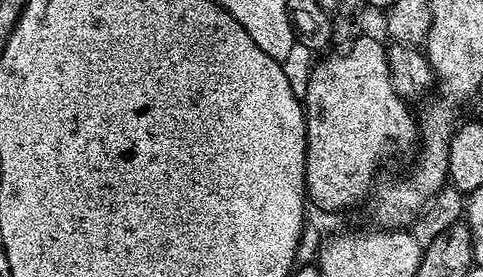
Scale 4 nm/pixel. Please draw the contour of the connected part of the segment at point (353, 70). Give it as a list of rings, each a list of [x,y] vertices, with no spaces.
[[[369,33],[362,34],[361,38],[356,39],[356,41],[354,41],[351,47],[346,51],[342,51],[340,53],[332,53],[333,55],[326,54],[324,57],[321,57],[321,58],[326,57],[326,59],[321,59],[318,61],[317,64],[314,65],[313,72],[310,73],[309,80],[307,80],[305,83],[305,95],[303,91],[303,106],[305,108],[305,194],[307,196],[308,202],[312,204],[312,206],[314,203],[314,205],[317,206],[318,209],[321,211],[345,211],[348,209],[348,207],[353,207],[356,205],[356,203],[363,202],[364,199],[366,202],[366,200],[370,198],[371,192],[375,186],[375,180],[378,178],[378,176],[376,177],[377,170],[380,169],[381,162],[383,162],[384,159],[388,157],[388,155],[393,155],[393,154],[401,155],[404,153],[404,151],[409,151],[409,150],[411,150],[410,152],[412,152],[414,150],[415,144],[418,142],[419,125],[418,122],[415,120],[414,112],[412,115],[412,113],[409,112],[407,108],[405,108],[408,107],[406,100],[399,98],[399,96],[397,96],[397,94],[395,93],[395,89],[391,85],[391,73],[389,72],[389,62],[387,61],[387,57],[385,56],[386,50],[387,47],[384,42],[381,44],[379,40],[372,39],[372,37],[369,36]]]

